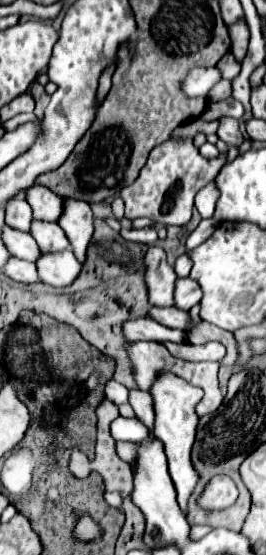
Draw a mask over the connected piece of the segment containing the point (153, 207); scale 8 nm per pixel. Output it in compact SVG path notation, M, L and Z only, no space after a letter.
M191 138L185 140L165 140L163 144L155 146L147 158L147 164L139 172L139 178L121 190L121 198L125 202L125 218L135 220L135 218L151 218L157 224L169 226L185 226L191 218L193 210L193 198L195 194L215 180L219 174L221 166L225 164L225 154L219 154L219 158L207 160L199 156L197 146L193 144Z

